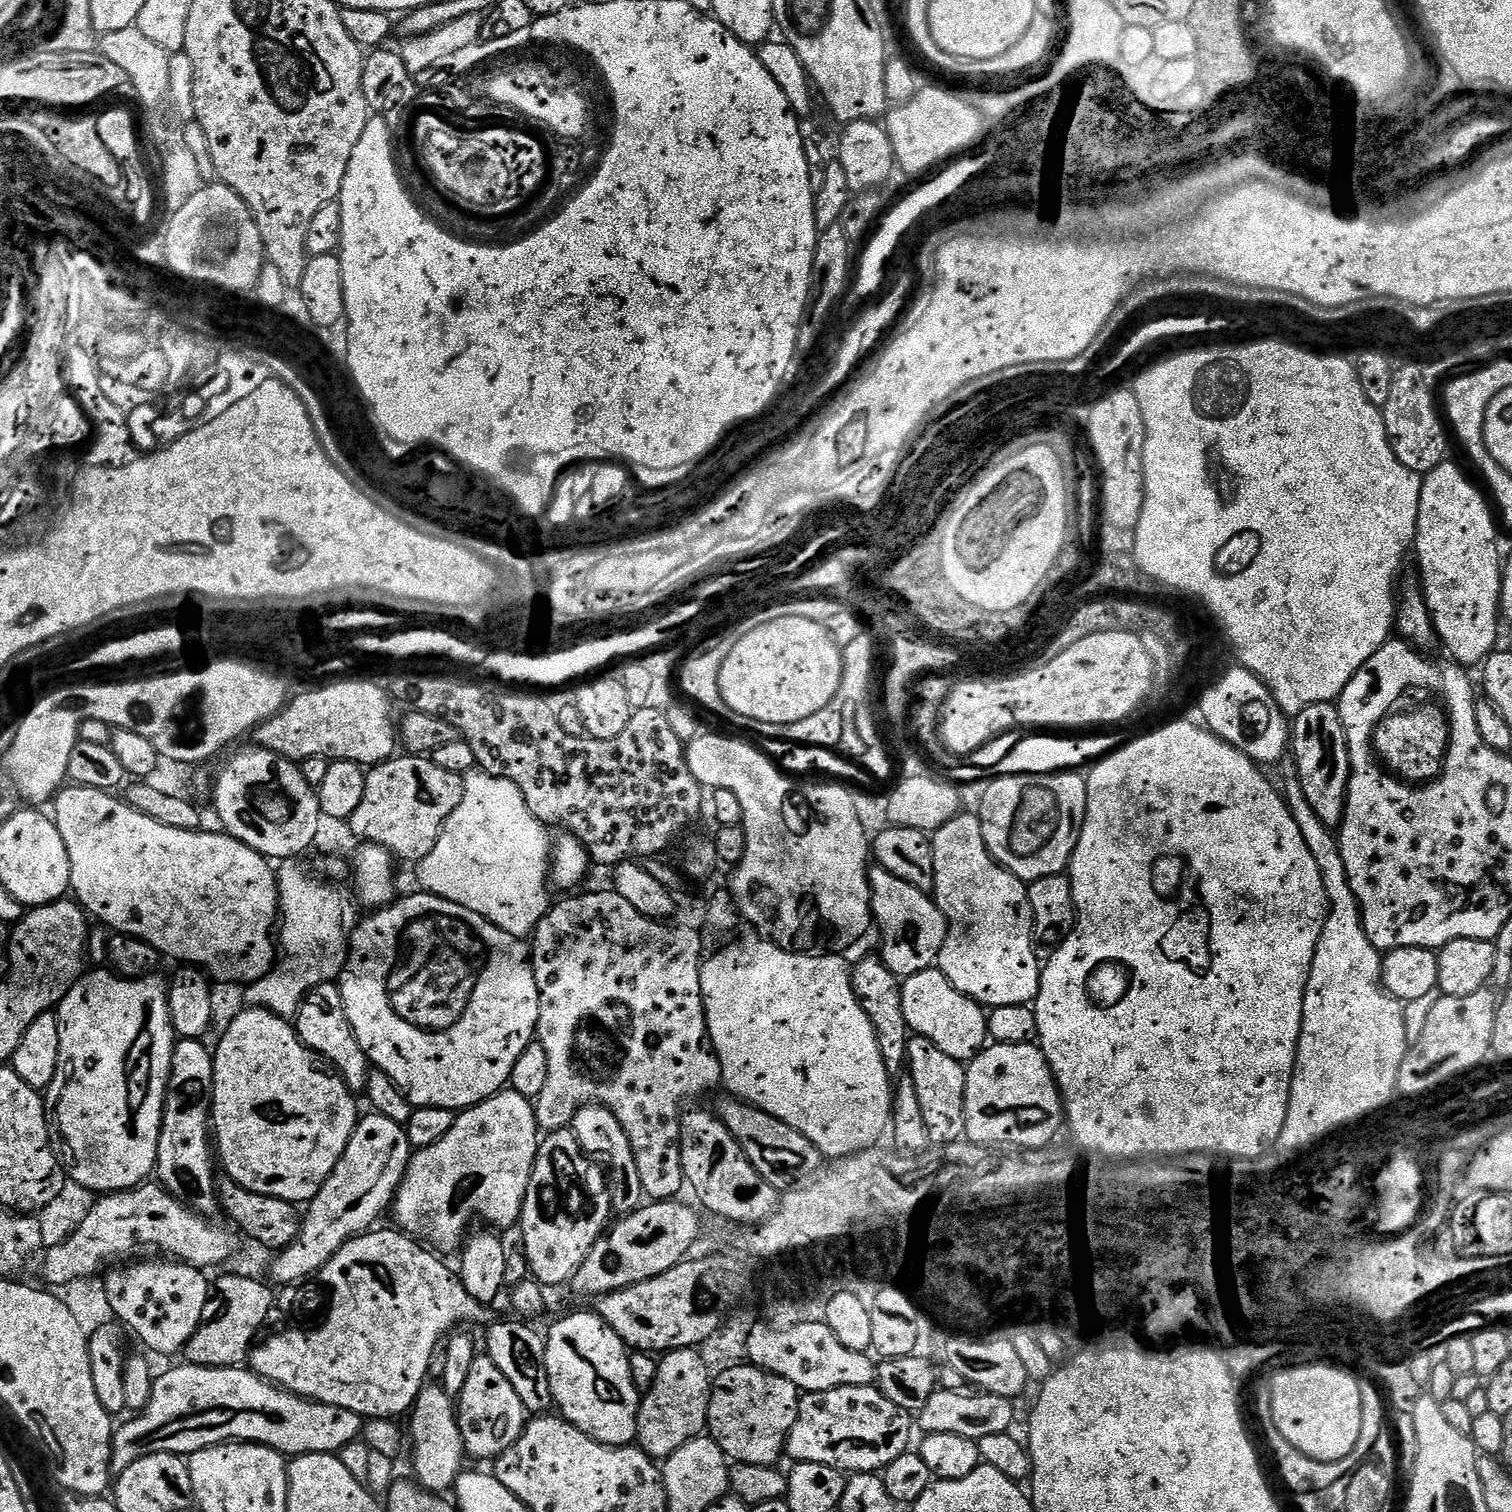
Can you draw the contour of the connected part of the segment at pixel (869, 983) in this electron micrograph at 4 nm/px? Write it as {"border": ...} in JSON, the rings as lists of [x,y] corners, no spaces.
{"border":[[[879,955],[864,956],[860,961],[855,961],[852,970],[852,988],[856,991],[858,1002],[866,1010],[866,1014],[874,1026],[878,1038],[878,1050],[882,1050],[886,1070],[888,1075],[893,1078],[905,1075],[910,1039],[906,1014],[902,1014],[901,983],[901,977],[895,976]]]}

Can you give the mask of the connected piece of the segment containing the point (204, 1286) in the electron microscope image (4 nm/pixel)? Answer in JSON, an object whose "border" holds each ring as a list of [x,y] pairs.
{"border":[[[144,1258],[124,1265],[125,1268],[109,1267],[108,1277],[102,1280],[113,1317],[125,1329],[128,1327],[149,1348],[149,1353],[157,1352],[160,1356],[183,1353],[204,1320],[210,1299],[210,1283],[201,1269],[171,1258]]]}

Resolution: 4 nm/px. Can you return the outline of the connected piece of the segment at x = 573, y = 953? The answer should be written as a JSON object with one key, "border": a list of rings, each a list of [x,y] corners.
{"border":[[[615,890],[608,892],[584,892],[579,894],[568,894],[565,900],[560,900],[551,905],[548,913],[542,918],[542,922],[536,928],[534,935],[530,940],[530,955],[532,957],[532,969],[534,970],[534,978],[538,982],[538,994],[540,995],[540,1017],[538,1018],[538,1026],[536,1027],[536,1036],[538,1043],[542,1046],[542,1050],[546,1050],[546,1058],[550,1061],[550,1078],[548,1085],[542,1089],[542,1094],[538,1094],[534,1101],[536,1110],[536,1127],[541,1133],[557,1132],[560,1128],[567,1128],[571,1125],[574,1114],[582,1106],[587,1104],[605,1104],[607,1108],[616,1115],[618,1122],[622,1122],[622,1130],[626,1130],[626,1138],[630,1138],[630,1146],[634,1150],[634,1158],[638,1162],[638,1174],[642,1174],[642,1186],[644,1187],[645,1197],[649,1201],[658,1200],[676,1200],[680,1191],[685,1191],[686,1181],[684,1178],[684,1170],[682,1168],[682,1154],[680,1153],[680,1117],[682,1115],[682,1107],[680,1103],[683,1100],[692,1100],[695,1096],[704,1096],[707,1092],[712,1092],[717,1087],[721,1087],[720,1079],[720,1059],[712,1045],[712,1039],[708,1037],[708,1023],[706,1022],[706,1014],[704,1013],[704,999],[702,998],[702,982],[700,981],[700,970],[702,967],[702,955],[700,956],[700,940],[688,928],[675,928],[675,923],[661,922],[659,920],[651,920],[642,914],[638,914],[638,910],[634,910],[634,906],[630,906],[630,902],[626,902],[626,898],[622,898],[622,894],[618,894]]]}

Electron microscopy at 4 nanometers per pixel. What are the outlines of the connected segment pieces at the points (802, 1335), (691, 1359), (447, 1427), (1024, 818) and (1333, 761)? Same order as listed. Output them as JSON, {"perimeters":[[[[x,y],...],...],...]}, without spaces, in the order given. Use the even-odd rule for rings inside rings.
{"perimeters":[[[[816,1320],[801,1324],[775,1323],[757,1322],[750,1330],[748,1360],[755,1367],[764,1368],[767,1372],[774,1372],[790,1382],[794,1382],[794,1386],[804,1394],[834,1390],[842,1386],[872,1386],[876,1384],[877,1361],[872,1361],[868,1352],[850,1350],[850,1346],[842,1346],[842,1342],[838,1340],[838,1334],[834,1334],[834,1330],[830,1330],[827,1322]]],[[[695,1347],[669,1351],[657,1363],[654,1386],[643,1393],[636,1423],[636,1439],[644,1453],[657,1462],[663,1462],[686,1442],[705,1435],[708,1411],[712,1397],[713,1373]]],[[[432,1383],[422,1389],[410,1412],[410,1456],[412,1452],[412,1464],[416,1467],[414,1476],[420,1487],[444,1494],[447,1493],[447,1488],[449,1491],[455,1485],[457,1476],[465,1467],[466,1453],[464,1439],[460,1433],[457,1405],[447,1396],[446,1390],[439,1383]]],[[[1065,770],[996,776],[988,786],[980,800],[978,815],[982,838],[993,858],[1025,882],[1061,875],[1072,863],[1084,825],[1087,779],[1079,771]]],[[[1335,703],[1315,704],[1297,714],[1290,724],[1290,752],[1296,755],[1294,767],[1306,802],[1310,802],[1314,814],[1322,818],[1326,827],[1339,829],[1348,801],[1348,776],[1352,772],[1339,707]]]]}

